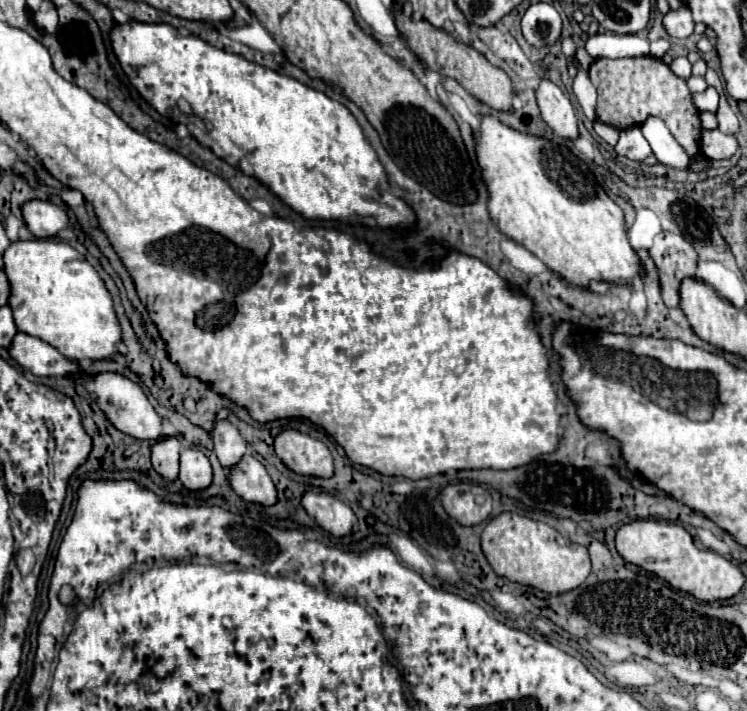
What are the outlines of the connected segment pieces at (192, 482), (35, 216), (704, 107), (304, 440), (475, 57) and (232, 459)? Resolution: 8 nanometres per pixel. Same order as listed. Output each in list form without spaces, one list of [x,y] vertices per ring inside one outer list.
[[[184,449],[180,453],[180,475],[178,479],[190,491],[204,489],[212,483],[212,467],[208,457],[200,449]]]
[[[28,201],[22,207],[24,221],[28,229],[40,237],[40,239],[52,239],[56,237],[62,229],[70,229],[68,215],[62,207],[48,203],[48,201]]]
[[[708,87],[706,91],[698,93],[694,97],[694,105],[700,109],[700,111],[710,111],[710,113],[716,113],[718,111],[718,91],[714,87]]]
[[[284,429],[274,439],[276,455],[300,475],[332,477],[332,455],[324,441],[314,439],[298,429]]]
[[[402,11],[396,13],[396,27],[402,33],[406,45],[432,69],[438,71],[440,75],[452,77],[456,81],[460,81],[464,85],[466,91],[470,91],[476,99],[484,101],[486,105],[490,105],[492,109],[498,111],[510,111],[512,109],[512,81],[510,77],[500,69],[494,67],[484,55],[480,55],[474,47],[464,47],[464,43],[456,43],[456,39],[452,39],[452,35],[448,35],[446,31],[440,31],[438,27],[432,27],[428,21],[424,19],[412,19],[412,17],[404,17]]]
[[[216,419],[210,435],[214,441],[214,453],[222,467],[232,467],[246,453],[246,445],[242,445],[246,441],[242,439],[238,427],[232,425],[228,419]]]

